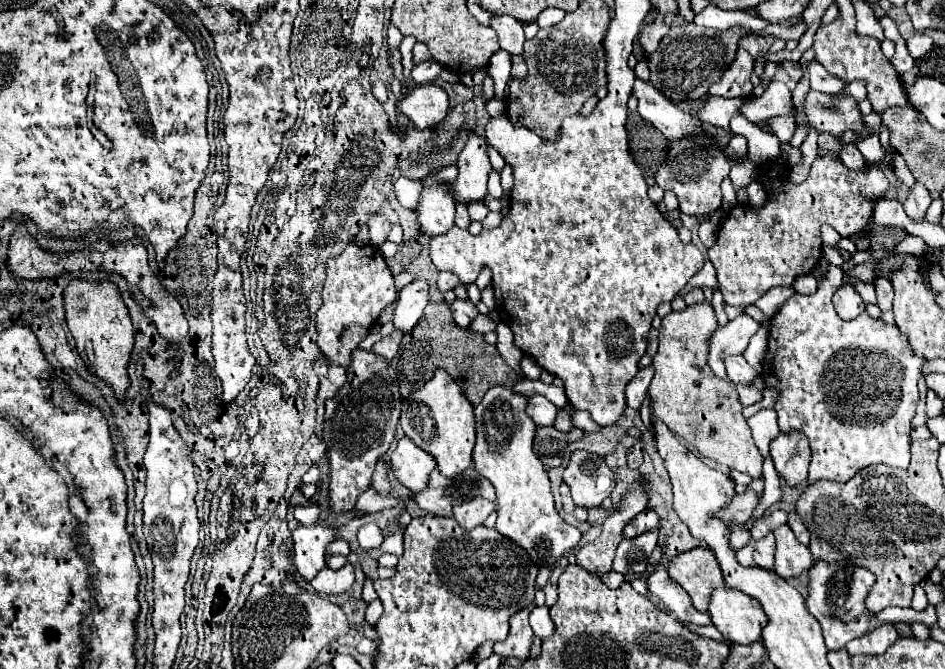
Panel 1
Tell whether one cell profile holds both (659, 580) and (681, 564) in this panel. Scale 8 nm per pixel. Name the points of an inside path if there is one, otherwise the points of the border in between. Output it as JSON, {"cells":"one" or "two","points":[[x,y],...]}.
{"cells":"two","points":[[665,563],[670,577],[688,592],[694,607],[698,611],[708,612]]}

